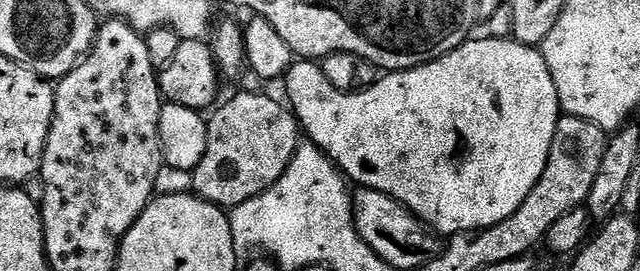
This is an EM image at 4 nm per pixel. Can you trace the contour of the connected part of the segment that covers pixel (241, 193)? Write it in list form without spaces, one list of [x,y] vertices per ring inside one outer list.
[[[241,91],[208,116],[207,153],[192,172],[197,196],[219,208],[232,209],[279,181],[302,142],[303,132],[296,115],[278,99],[257,91]]]

